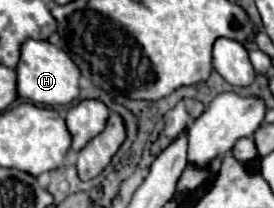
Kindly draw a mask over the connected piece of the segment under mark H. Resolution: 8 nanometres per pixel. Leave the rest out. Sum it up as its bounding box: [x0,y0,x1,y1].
[16,40,80,106]

